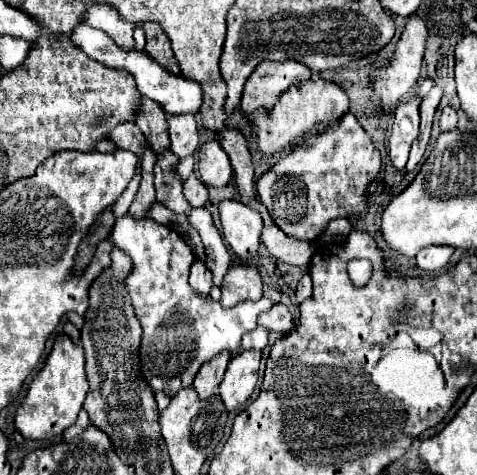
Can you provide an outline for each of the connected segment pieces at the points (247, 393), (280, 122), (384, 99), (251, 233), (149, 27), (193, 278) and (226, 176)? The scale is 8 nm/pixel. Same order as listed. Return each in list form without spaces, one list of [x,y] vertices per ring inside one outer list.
[[[242,350],[232,356],[226,376],[220,384],[220,398],[228,412],[242,406],[254,392],[260,368],[260,350]]]
[[[312,76],[308,82],[300,84],[298,88],[294,86],[288,92],[284,92],[270,114],[266,110],[250,114],[250,122],[252,122],[252,132],[258,138],[258,148],[264,154],[276,154],[282,148],[292,146],[296,138],[304,136],[310,130],[336,124],[346,112],[348,112],[346,92],[334,82],[324,82],[320,76]]]
[[[412,14],[412,16],[416,16],[418,20],[408,20],[406,22],[404,34],[398,40],[392,64],[388,68],[384,68],[384,70],[374,70],[372,72],[372,90],[380,98],[382,108],[392,108],[394,104],[400,104],[402,98],[414,90],[414,86],[418,84],[418,78],[420,78],[420,68],[422,68],[422,58],[424,58],[424,50],[426,50],[428,28],[426,28],[424,20],[418,14]]]
[[[222,200],[218,204],[222,234],[228,246],[240,260],[248,260],[256,254],[262,232],[262,218],[250,206],[238,200]]]
[[[146,22],[142,24],[144,32],[146,32],[146,54],[150,58],[154,58],[162,68],[166,68],[168,72],[172,74],[178,74],[178,66],[176,66],[176,58],[172,54],[172,48],[170,48],[170,42],[168,42],[168,36],[160,30],[160,26],[152,24],[152,22]]]
[[[196,260],[192,264],[192,270],[190,270],[190,286],[200,296],[206,296],[210,292],[210,288],[212,288],[212,274],[208,274],[208,268],[200,260]]]
[[[210,140],[198,150],[198,172],[206,186],[222,188],[232,182],[234,170],[230,166],[230,158],[218,140]]]

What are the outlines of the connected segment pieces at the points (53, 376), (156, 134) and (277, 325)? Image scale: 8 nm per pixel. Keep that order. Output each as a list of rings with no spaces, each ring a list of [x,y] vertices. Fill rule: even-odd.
[[[60,334],[42,370],[32,378],[24,402],[16,410],[16,430],[28,440],[62,436],[62,432],[76,422],[86,394],[88,381],[84,372],[84,350],[82,346],[76,346],[70,336]]]
[[[142,98],[142,112],[136,116],[134,124],[142,130],[142,134],[148,140],[148,146],[156,156],[162,156],[168,146],[168,130],[166,130],[166,114],[160,112],[160,106],[156,102],[148,102],[148,98]]]
[[[276,304],[276,306],[272,306],[268,312],[260,314],[258,324],[264,326],[264,328],[268,328],[268,330],[280,332],[280,334],[288,334],[288,332],[294,330],[292,314],[290,314],[288,308],[282,306],[282,304]]]

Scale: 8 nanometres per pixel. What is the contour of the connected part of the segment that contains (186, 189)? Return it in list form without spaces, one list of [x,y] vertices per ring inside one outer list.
[[[194,173],[183,183],[183,195],[192,208],[200,208],[208,200],[208,188],[200,182]]]

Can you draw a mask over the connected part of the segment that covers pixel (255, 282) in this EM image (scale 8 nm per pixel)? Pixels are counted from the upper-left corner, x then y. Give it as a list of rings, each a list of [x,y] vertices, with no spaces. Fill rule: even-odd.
[[[234,264],[228,268],[220,290],[222,290],[220,304],[224,308],[230,308],[240,300],[260,300],[262,298],[262,276],[256,266]]]

